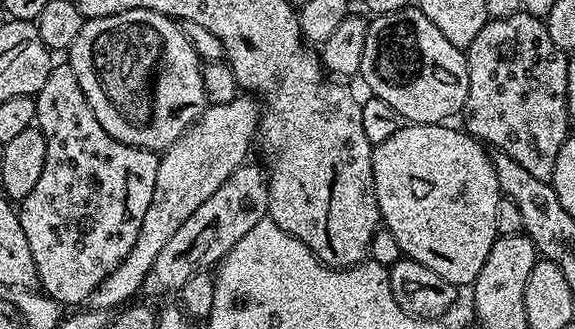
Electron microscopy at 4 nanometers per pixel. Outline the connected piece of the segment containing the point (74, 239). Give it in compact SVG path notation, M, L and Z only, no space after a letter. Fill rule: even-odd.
M55 64L34 99L37 128L47 138L45 168L41 168L41 180L37 180L33 192L22 199L19 219L21 228L25 228L25 240L29 240L29 252L33 252L35 276L42 293L64 307L75 308L86 303L117 264L129 256L129 248L133 248L137 232L141 232L149 200L153 200L160 155L121 144L121 140L113 140L101 128L101 120L93 116L93 108L89 108L89 100L85 100L85 92L77 84L77 72L73 72L70 64Z

